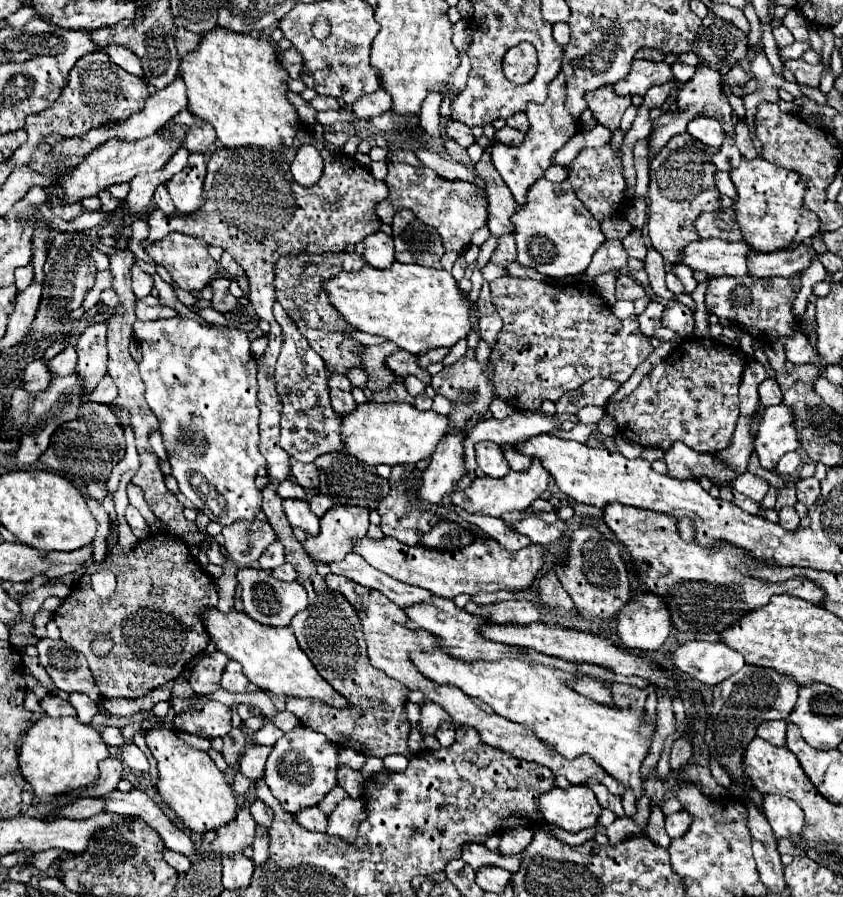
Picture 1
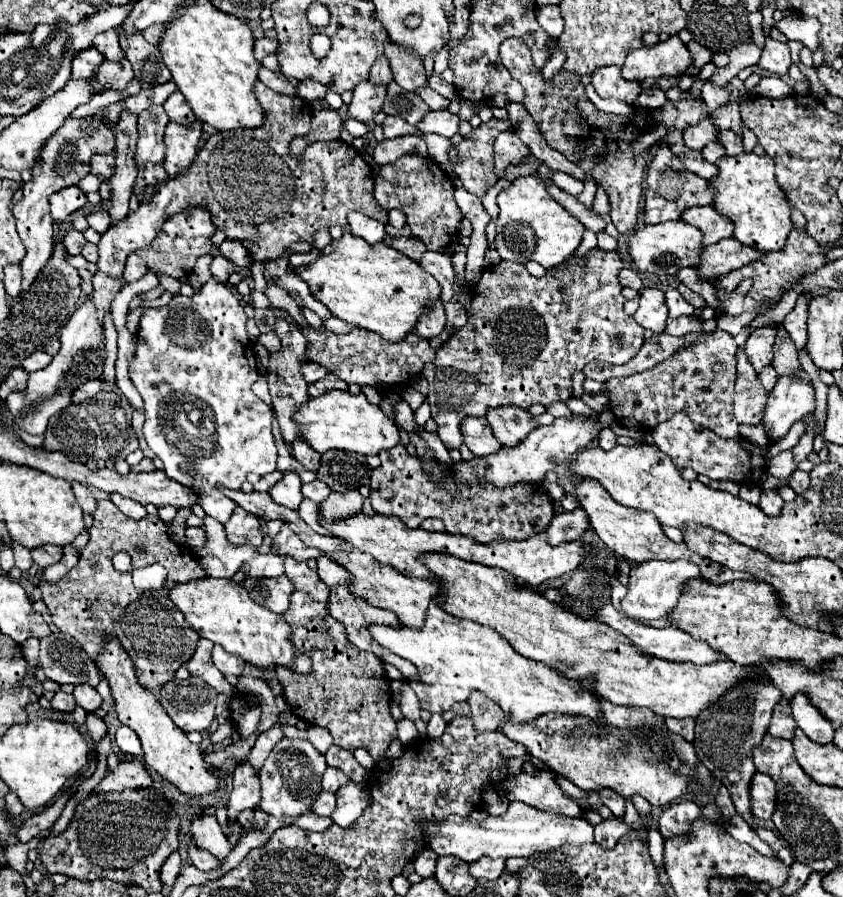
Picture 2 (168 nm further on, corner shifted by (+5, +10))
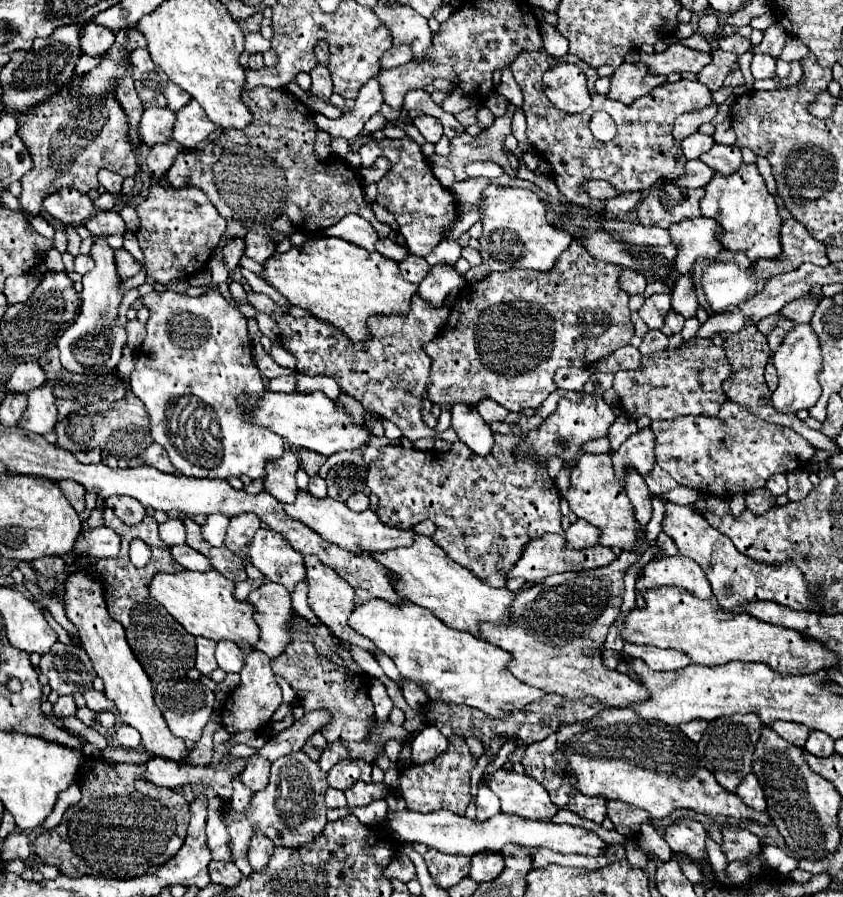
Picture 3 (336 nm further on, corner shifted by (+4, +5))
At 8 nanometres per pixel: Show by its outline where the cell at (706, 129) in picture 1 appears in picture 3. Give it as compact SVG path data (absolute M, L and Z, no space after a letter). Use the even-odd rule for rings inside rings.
M700 131L688 135L686 139L682 139L682 151L688 159L698 159L702 153L706 153L708 149L712 149L714 139L710 135L704 135Z

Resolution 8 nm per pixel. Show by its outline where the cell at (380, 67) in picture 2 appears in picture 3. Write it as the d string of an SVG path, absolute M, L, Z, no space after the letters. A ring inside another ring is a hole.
M388 49L380 61L380 67L382 69L392 69L392 67L398 67L398 65L404 65L412 61L412 53L408 53L408 49Z

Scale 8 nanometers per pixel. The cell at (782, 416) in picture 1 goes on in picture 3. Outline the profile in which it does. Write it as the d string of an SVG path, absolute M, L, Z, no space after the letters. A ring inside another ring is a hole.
M794 325L794 329L786 335L784 345L774 353L772 363L778 371L778 387L772 393L772 405L780 413L798 413L800 409L812 409L820 397L820 383L818 383L818 371L820 371L820 347L818 337L812 333L810 325Z

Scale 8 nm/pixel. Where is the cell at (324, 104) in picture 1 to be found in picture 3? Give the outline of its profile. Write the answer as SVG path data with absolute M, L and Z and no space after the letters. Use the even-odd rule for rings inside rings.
M316 65L312 71L310 71L310 77L312 77L312 87L310 87L310 93L322 101L328 101L330 95L332 95L332 79L330 79L330 71L326 65Z

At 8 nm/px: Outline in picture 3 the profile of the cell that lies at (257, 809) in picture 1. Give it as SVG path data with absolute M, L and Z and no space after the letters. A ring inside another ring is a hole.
M254 833L248 845L248 861L254 871L262 871L274 851L274 843L264 833Z

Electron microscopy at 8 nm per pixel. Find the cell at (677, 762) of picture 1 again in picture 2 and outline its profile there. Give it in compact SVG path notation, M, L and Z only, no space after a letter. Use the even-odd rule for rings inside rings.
M683 718L683 720L665 720L667 728L673 732L673 734L679 734L683 736L685 740L693 742L693 730L695 730L695 720L693 718Z

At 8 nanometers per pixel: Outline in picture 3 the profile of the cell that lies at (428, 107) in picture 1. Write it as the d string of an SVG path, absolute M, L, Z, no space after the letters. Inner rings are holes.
M378 1L378 5L374 7L374 13L390 29L394 47L408 45L412 49L414 61L424 61L432 45L432 33L430 33L428 21L420 17L420 13L402 5L390 7L390 5L384 5L384 1Z

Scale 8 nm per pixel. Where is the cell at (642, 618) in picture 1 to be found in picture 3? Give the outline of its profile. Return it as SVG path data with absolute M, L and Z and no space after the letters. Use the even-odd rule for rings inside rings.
M682 555L652 559L642 569L642 575L636 583L636 605L644 605L644 599L642 599L644 591L660 586L676 586L698 597L712 597L712 589L700 565L696 565L692 559Z

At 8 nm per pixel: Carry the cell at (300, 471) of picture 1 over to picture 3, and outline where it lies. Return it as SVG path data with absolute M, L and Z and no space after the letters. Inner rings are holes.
M300 449L298 451L298 457L300 457L300 463L302 463L302 469L312 477L318 473L318 469L322 467L322 463L326 461L326 457L320 457L320 453L312 453L308 449Z

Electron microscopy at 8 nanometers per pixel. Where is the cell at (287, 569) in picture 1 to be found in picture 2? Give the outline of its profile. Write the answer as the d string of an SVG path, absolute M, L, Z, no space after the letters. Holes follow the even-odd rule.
M261 554L253 560L247 560L241 568L245 578L275 578L283 574L283 558L275 554Z

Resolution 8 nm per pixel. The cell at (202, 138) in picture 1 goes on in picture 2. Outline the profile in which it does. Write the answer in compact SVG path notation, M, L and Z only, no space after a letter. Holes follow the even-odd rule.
M175 90L175 92L167 98L167 102L163 104L163 108L165 108L169 120L173 120L173 122L181 122L181 124L191 124L191 122L195 122L195 114L191 112L191 106L187 104L185 96L183 96L179 90Z

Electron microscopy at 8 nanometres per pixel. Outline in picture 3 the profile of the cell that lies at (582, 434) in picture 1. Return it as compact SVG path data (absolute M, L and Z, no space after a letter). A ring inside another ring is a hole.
M482 401L478 407L476 407L476 411L482 415L482 419L490 425L490 423L502 423L504 419L506 419L506 415L508 415L508 411L502 407L502 405L496 405L494 401Z

